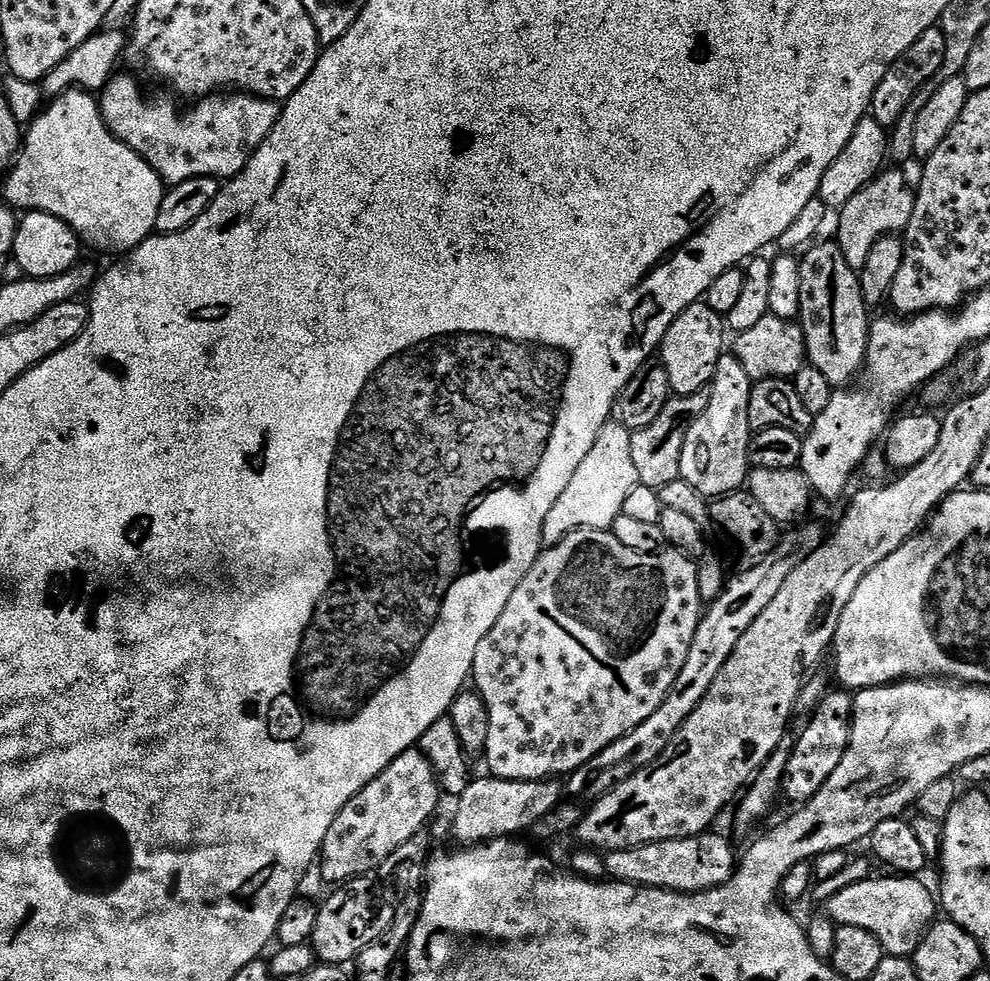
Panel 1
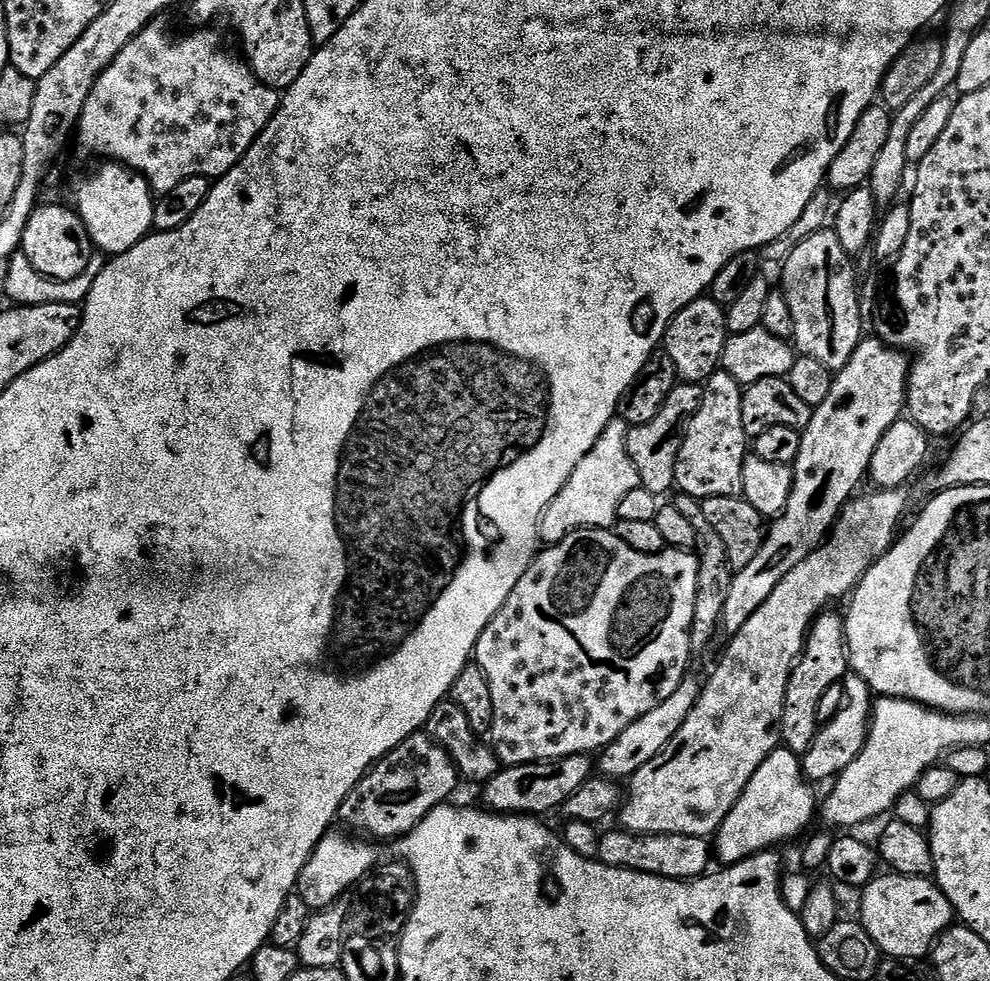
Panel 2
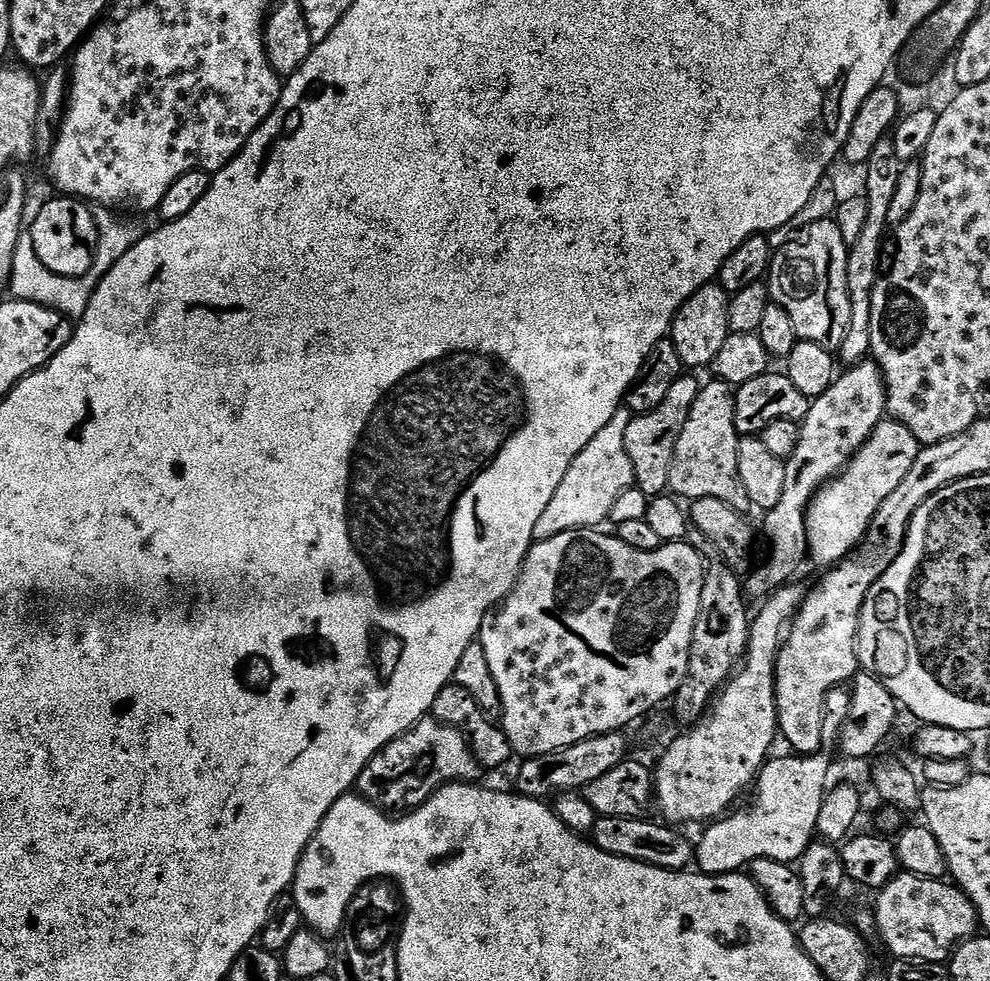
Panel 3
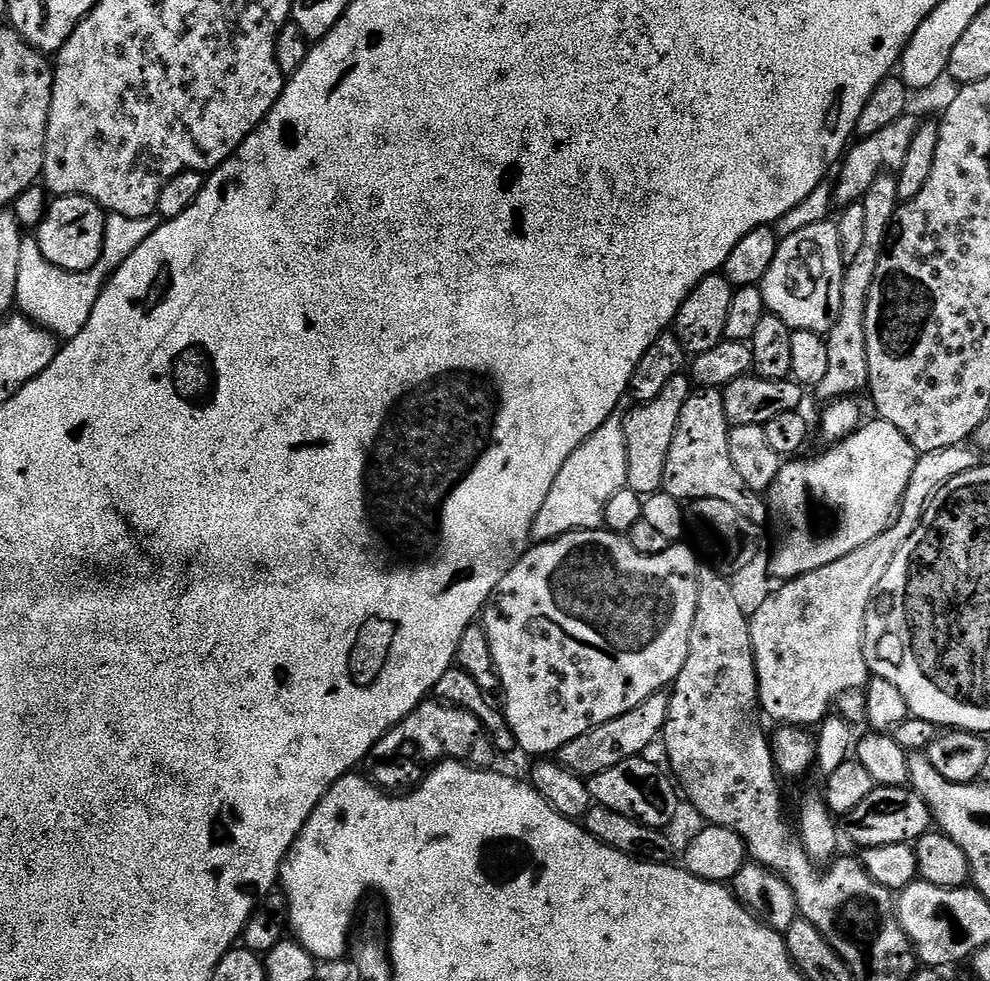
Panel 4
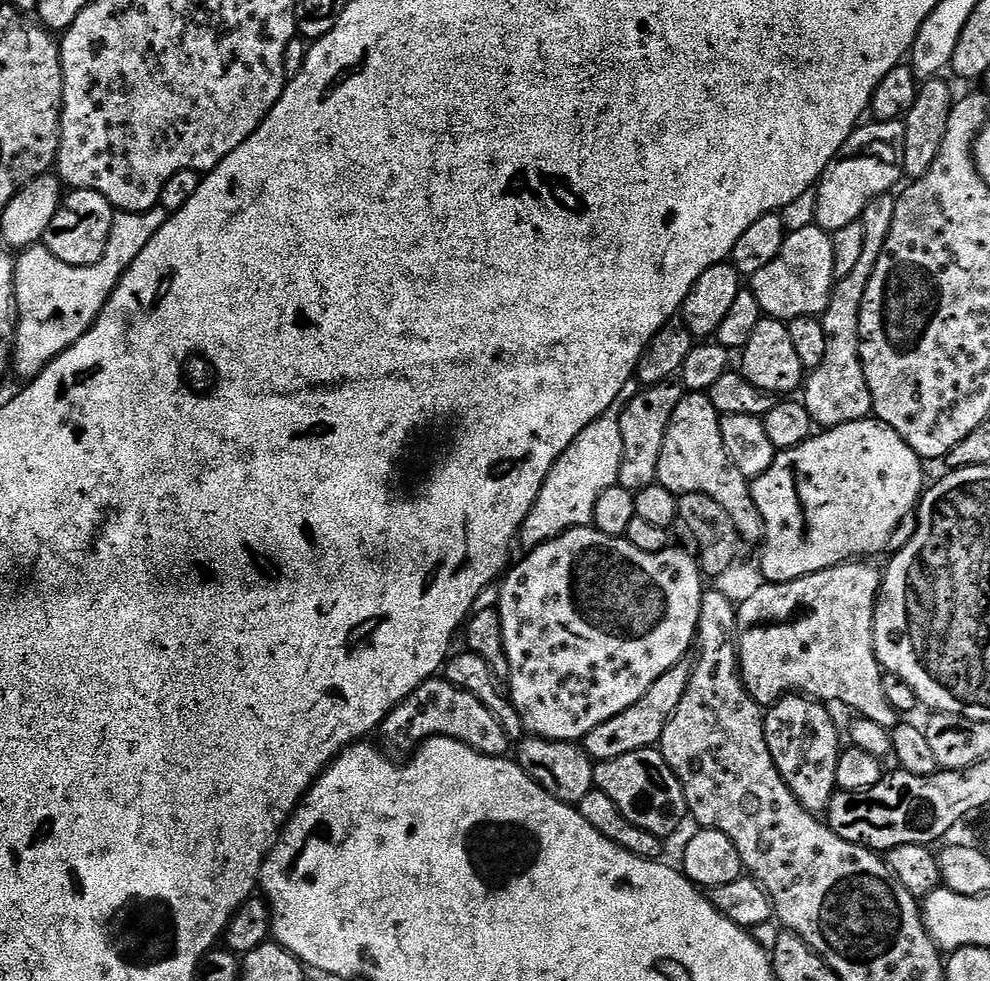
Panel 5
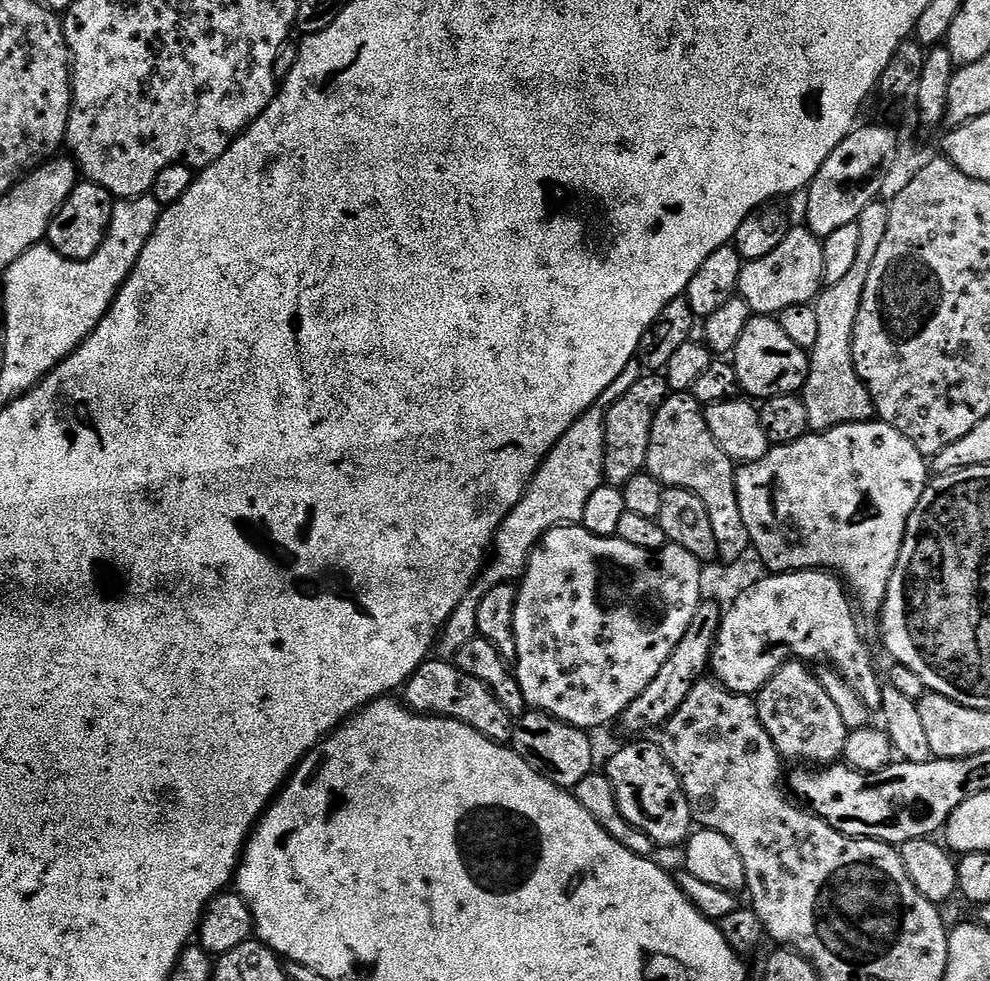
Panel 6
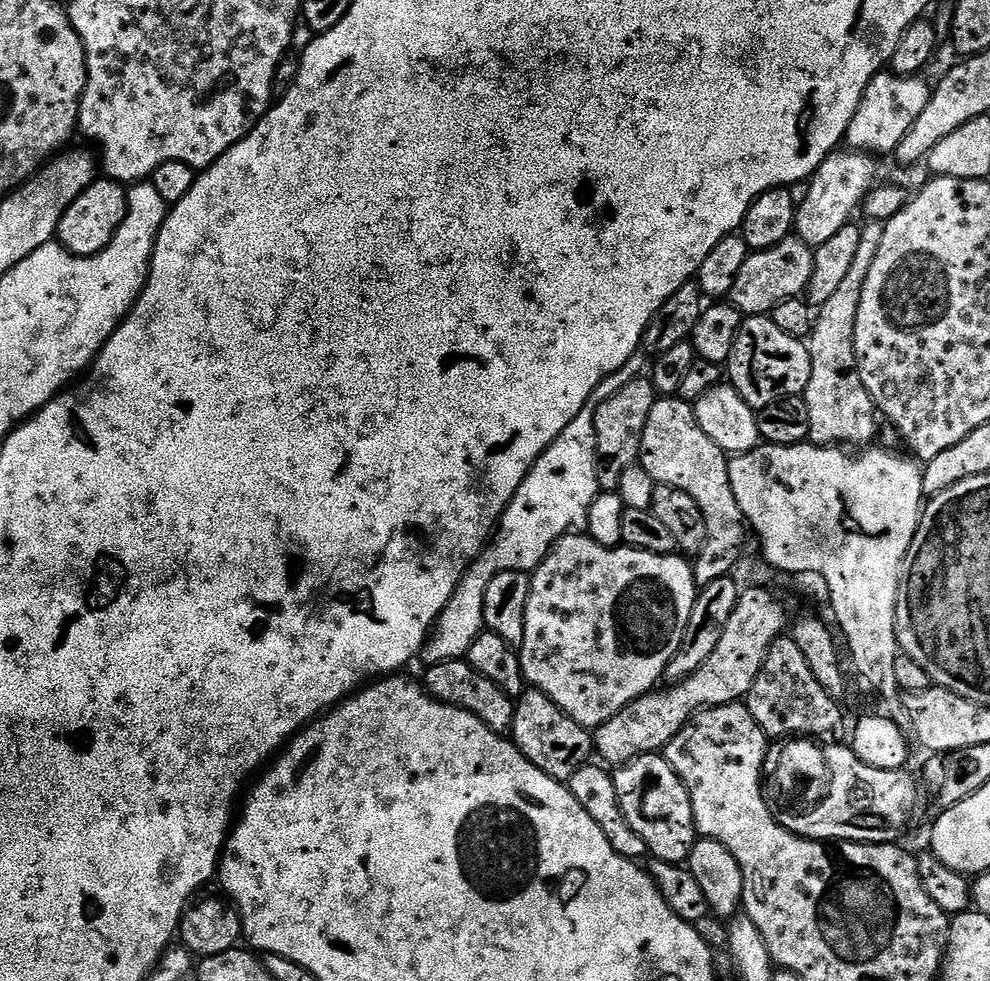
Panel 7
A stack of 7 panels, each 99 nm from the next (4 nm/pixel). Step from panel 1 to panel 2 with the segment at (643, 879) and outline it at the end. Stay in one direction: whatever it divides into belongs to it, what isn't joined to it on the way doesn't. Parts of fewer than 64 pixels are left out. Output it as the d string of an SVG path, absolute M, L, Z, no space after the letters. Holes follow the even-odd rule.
M604 832L598 846L600 863L615 868L625 868L635 872L654 874L671 880L699 880L709 871L708 863L713 863L714 848L705 837L686 834L666 834L665 836L641 836L639 832Z

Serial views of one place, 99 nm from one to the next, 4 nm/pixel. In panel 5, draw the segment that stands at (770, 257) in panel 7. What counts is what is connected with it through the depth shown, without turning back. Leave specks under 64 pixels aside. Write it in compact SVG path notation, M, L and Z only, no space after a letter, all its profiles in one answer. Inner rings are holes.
M811 226L785 235L778 258L750 277L750 291L754 298L758 298L758 306L765 317L787 322L794 318L819 317L823 314L832 297L835 280L831 235Z

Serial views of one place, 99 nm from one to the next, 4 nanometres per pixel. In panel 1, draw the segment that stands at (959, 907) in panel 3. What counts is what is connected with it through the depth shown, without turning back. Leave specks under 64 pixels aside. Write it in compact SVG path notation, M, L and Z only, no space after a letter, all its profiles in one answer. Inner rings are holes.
M884 874L888 876L880 876L875 880L875 878L869 878L864 881L858 882L856 885L847 886L846 889L841 890L838 894L834 894L832 898L826 903L826 915L833 924L837 926L862 926L862 930L870 930L870 934L874 934L874 938L878 938L878 942L882 942L885 953L889 956L907 956L911 957L917 950L918 946L922 942L922 938L928 929L932 927L934 921L938 916L938 900L934 895L933 889L932 892L927 888L926 885L920 881L920 878L913 878L911 876L906 876L903 874Z

